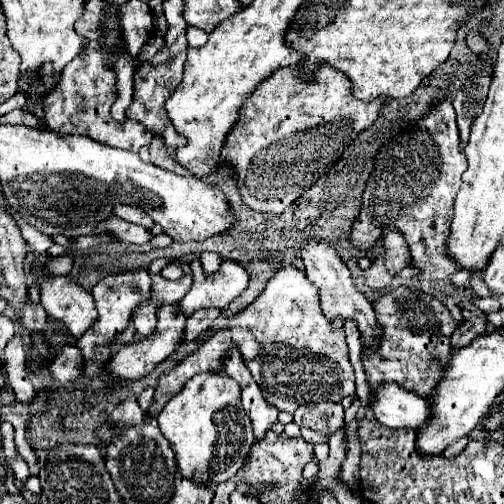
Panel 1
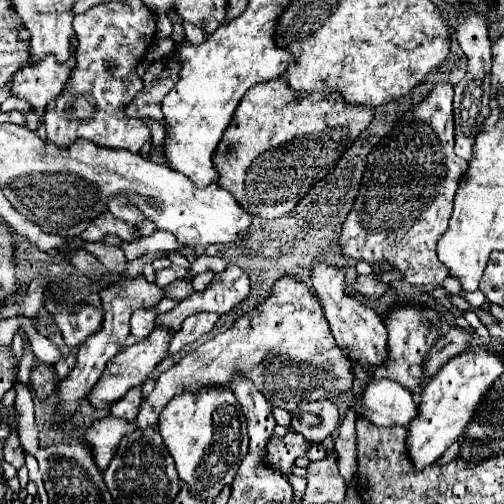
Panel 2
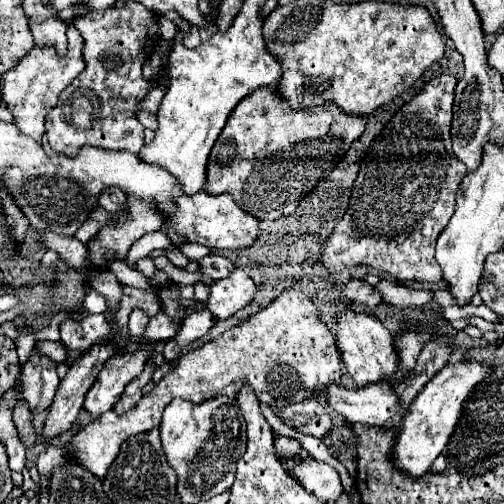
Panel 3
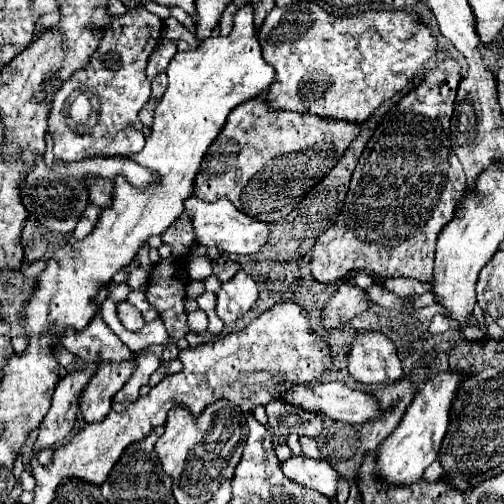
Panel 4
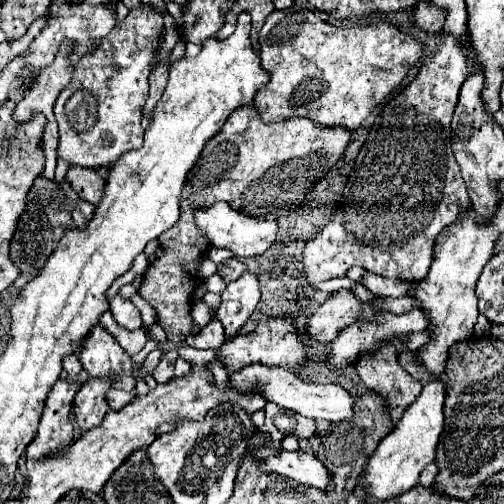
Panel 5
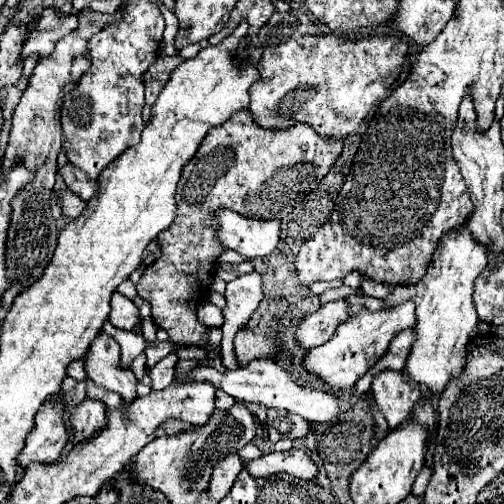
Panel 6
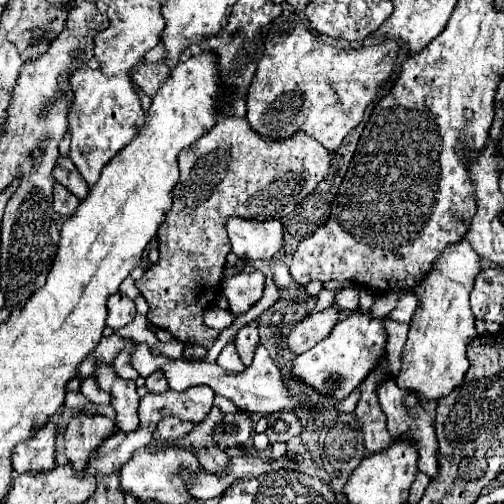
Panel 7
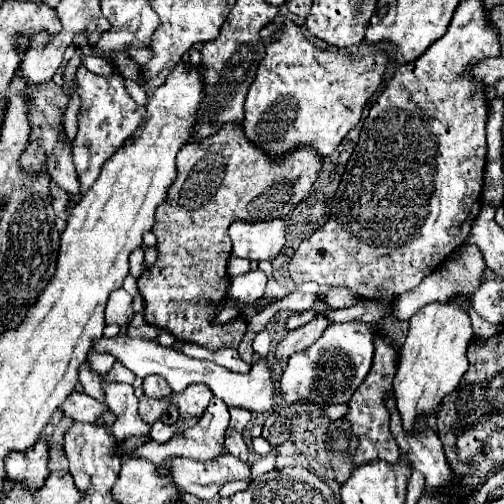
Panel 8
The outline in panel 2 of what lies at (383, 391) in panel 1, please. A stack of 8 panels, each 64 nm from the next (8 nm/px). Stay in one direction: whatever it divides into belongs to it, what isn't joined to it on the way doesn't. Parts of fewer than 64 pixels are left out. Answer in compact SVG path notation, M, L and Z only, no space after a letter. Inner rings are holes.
M372 380L352 406L376 426L410 426L418 416L418 402L412 392L392 380Z

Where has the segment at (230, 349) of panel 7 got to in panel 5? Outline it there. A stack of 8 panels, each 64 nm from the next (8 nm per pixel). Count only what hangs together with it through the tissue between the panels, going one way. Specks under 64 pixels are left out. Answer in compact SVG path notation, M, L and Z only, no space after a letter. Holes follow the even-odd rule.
M244 272L238 280L230 282L222 292L222 304L216 310L218 318L222 318L226 338L232 336L254 312L260 300L260 286L254 274Z

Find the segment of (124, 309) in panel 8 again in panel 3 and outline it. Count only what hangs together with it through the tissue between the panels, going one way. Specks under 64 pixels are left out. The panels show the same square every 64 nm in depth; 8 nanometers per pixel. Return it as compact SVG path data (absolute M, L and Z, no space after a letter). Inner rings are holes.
M136 308L136 312L132 312L130 316L130 322L128 322L128 330L134 338L140 338L144 332L146 332L146 326L148 326L148 320L150 316L146 312L140 312L140 308Z

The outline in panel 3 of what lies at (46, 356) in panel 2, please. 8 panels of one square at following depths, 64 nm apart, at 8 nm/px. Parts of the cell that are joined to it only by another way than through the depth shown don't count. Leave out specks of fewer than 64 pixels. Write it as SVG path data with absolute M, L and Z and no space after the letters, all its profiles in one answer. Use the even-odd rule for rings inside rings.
M40 340L36 342L36 348L40 354L52 358L56 364L66 360L66 348L62 346L62 342L50 342L50 340Z

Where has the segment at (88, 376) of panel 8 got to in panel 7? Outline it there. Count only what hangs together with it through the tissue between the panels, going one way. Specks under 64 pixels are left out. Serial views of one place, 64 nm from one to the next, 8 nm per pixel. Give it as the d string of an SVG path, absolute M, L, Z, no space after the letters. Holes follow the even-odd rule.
M88 378L88 380L82 382L82 394L84 394L90 402L94 402L94 404L110 404L110 402L112 402L112 396L110 396L108 392L104 392L104 390L96 384L94 378Z

